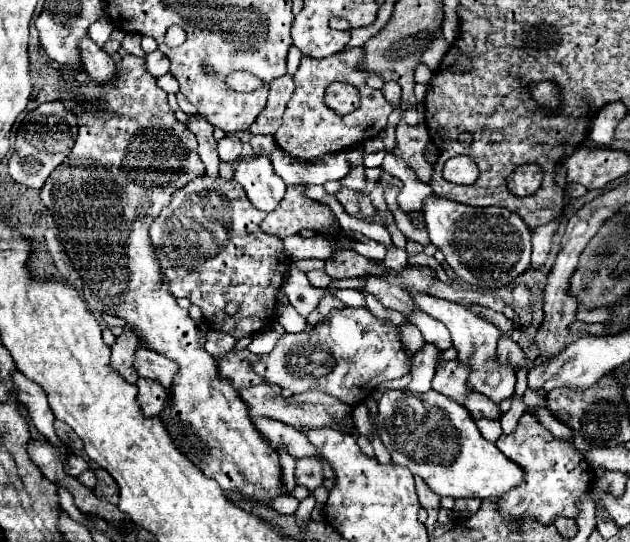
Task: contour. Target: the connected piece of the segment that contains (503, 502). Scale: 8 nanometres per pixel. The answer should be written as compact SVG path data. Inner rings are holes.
M523 413L517 423L517 429L511 435L501 435L495 443L497 449L525 469L525 483L517 485L509 495L497 499L497 505L503 507L501 513L509 525L513 525L523 515L531 515L541 523L553 523L557 517L577 517L575 503L579 495L587 489L587 483L595 479L593 469L587 469L585 457L569 443L555 439L531 413Z

